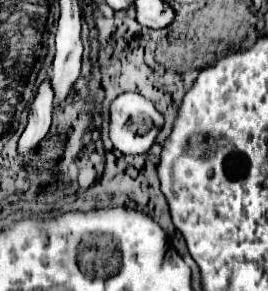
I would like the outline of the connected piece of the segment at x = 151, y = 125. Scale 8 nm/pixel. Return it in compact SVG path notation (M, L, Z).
M122 93L110 105L110 141L124 155L146 155L162 127L164 127L162 113L158 113L152 101L138 93Z

